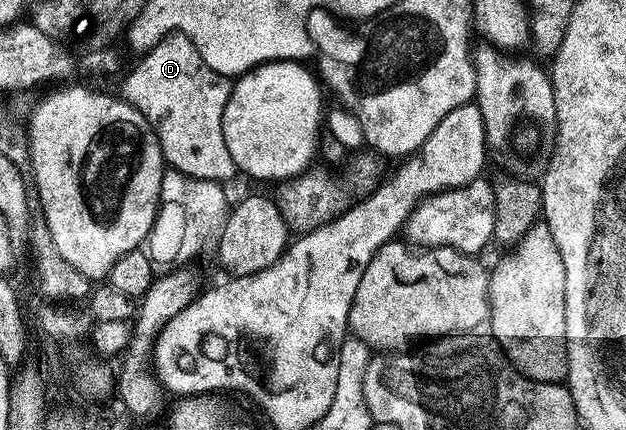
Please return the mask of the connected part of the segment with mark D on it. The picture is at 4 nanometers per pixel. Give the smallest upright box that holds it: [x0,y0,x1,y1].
[121,33,236,183]

